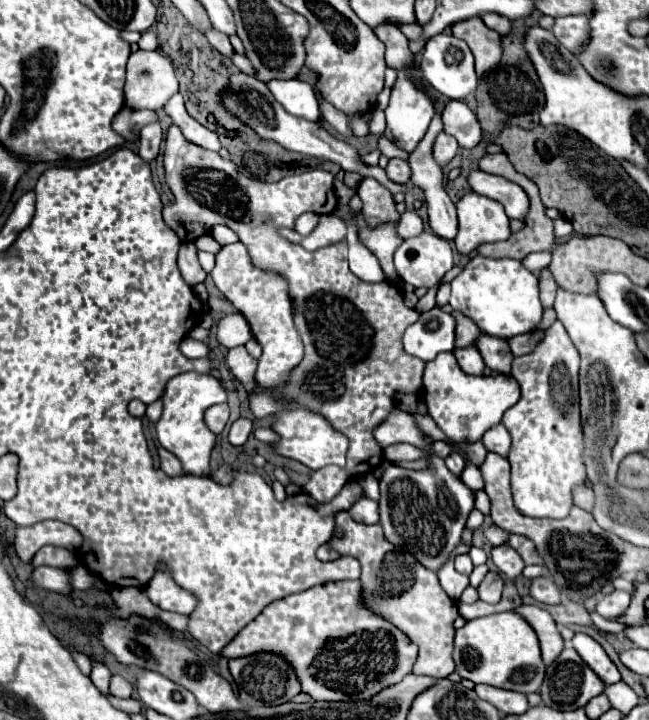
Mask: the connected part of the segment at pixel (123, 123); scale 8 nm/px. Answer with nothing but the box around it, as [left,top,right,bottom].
[112,109,156,142]

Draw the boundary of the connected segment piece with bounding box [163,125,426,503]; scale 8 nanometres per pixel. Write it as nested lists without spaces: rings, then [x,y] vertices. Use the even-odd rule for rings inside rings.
[[[172,125],[168,129],[168,137],[165,139],[165,150],[163,153],[163,164],[166,171],[166,183],[174,195],[174,203],[168,203],[164,207],[164,221],[172,223],[172,229],[178,233],[182,243],[193,242],[198,237],[208,234],[214,225],[226,225],[232,231],[238,233],[240,241],[248,247],[248,253],[254,261],[254,265],[278,271],[286,277],[290,287],[290,297],[294,301],[294,321],[302,335],[306,355],[304,361],[292,371],[290,381],[278,389],[272,391],[276,397],[290,399],[294,405],[308,407],[312,411],[322,413],[336,431],[344,433],[350,441],[350,449],[346,455],[345,471],[337,473],[335,465],[324,467],[314,471],[304,491],[312,495],[316,501],[326,503],[332,501],[340,489],[350,479],[366,475],[376,471],[382,465],[382,449],[376,443],[372,431],[376,425],[380,425],[388,413],[394,409],[394,395],[396,393],[414,393],[422,389],[422,371],[426,363],[422,359],[412,357],[402,347],[402,335],[408,325],[418,321],[418,311],[404,305],[404,299],[396,285],[392,283],[366,283],[358,279],[348,269],[348,243],[346,239],[342,243],[318,249],[318,251],[306,251],[302,247],[296,247],[288,243],[284,237],[278,235],[278,227],[294,227],[294,221],[306,213],[314,211],[318,215],[332,213],[338,206],[335,195],[334,176],[322,169],[312,169],[304,173],[294,173],[278,183],[262,183],[252,176],[240,173],[236,165],[228,159],[222,159],[218,153],[202,149],[190,141],[184,139],[182,131]],[[272,215],[272,225],[264,225],[262,217]]]

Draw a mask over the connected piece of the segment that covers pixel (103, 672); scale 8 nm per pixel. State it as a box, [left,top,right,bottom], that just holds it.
[90,659,112,696]

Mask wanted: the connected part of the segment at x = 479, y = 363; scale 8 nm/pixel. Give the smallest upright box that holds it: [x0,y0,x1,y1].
[452,347,484,375]

